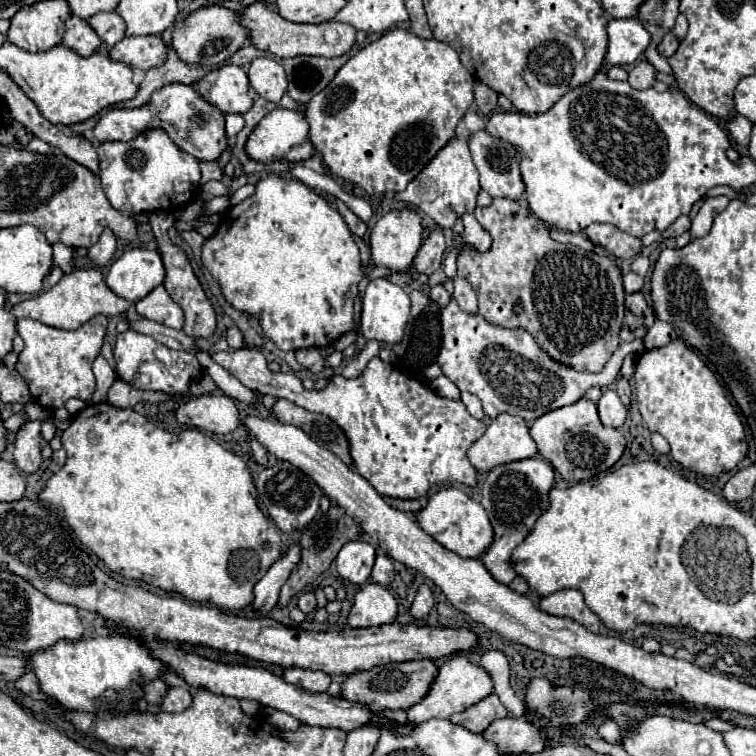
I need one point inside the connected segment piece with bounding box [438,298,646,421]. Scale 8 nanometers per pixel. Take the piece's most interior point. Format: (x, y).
(505, 368)

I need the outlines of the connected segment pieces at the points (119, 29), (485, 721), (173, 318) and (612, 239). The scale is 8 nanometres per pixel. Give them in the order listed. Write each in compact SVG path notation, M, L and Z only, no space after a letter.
M96 13L88 19L88 25L98 33L100 41L106 47L114 47L124 37L124 21L112 13Z
M492 693L492 695L488 695L486 699L482 699L480 703L468 707L466 711L454 713L454 715L450 717L450 721L456 723L456 725L466 727L466 729L472 731L472 733L484 733L492 721L502 719L502 717L506 717L506 709L504 709L504 705L500 703L498 695Z
M160 285L152 293L148 293L144 299L136 303L136 311L140 317L156 321L160 325L172 327L172 329L182 329L184 325L184 313L182 309L170 299L166 289Z
M596 223L596 225L588 227L588 231L584 231L584 233L588 235L588 239L592 243L602 245L614 257L628 259L628 257L634 257L642 249L642 243L638 237L632 237L632 235L620 231L618 227L612 227L606 223L604 225Z

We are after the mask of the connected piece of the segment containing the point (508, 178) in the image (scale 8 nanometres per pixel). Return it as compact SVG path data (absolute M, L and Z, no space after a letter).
M476 131L470 137L470 151L474 165L480 173L480 187L490 193L492 197L506 197L506 199L520 199L526 191L526 185L520 175L520 153L504 139L490 135L488 131Z

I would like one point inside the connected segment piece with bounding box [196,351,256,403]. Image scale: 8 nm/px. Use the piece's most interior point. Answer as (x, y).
(226, 381)

